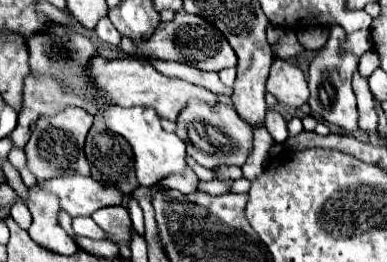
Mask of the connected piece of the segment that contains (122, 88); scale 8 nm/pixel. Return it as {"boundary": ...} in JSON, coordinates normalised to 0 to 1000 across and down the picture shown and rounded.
{"boundary":[[[251,210],[251,218],[240,218],[240,294],[251,294],[251,324],[261,324],[261,340],[271,340],[271,355],[282,355],[282,370],[292,370],[292,385],[302,385],[307,401],[390,408],[406,424],[406,439],[416,454],[437,454],[437,462],[457,462],[463,431],[483,408],[483,393],[494,378],[514,378],[535,401],[566,393],[561,363],[550,363],[535,340],[509,332],[488,309],[473,309],[457,294],[432,294],[432,286],[411,279],[380,225],[318,218],[318,225],[276,233]]]}

